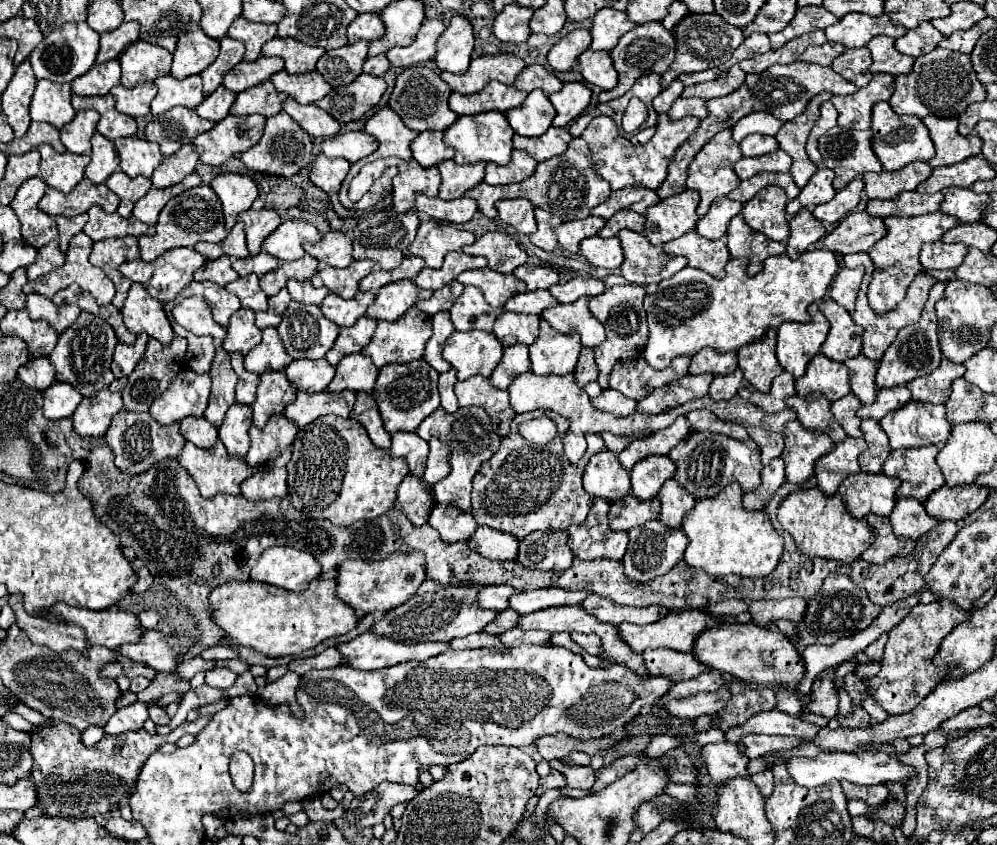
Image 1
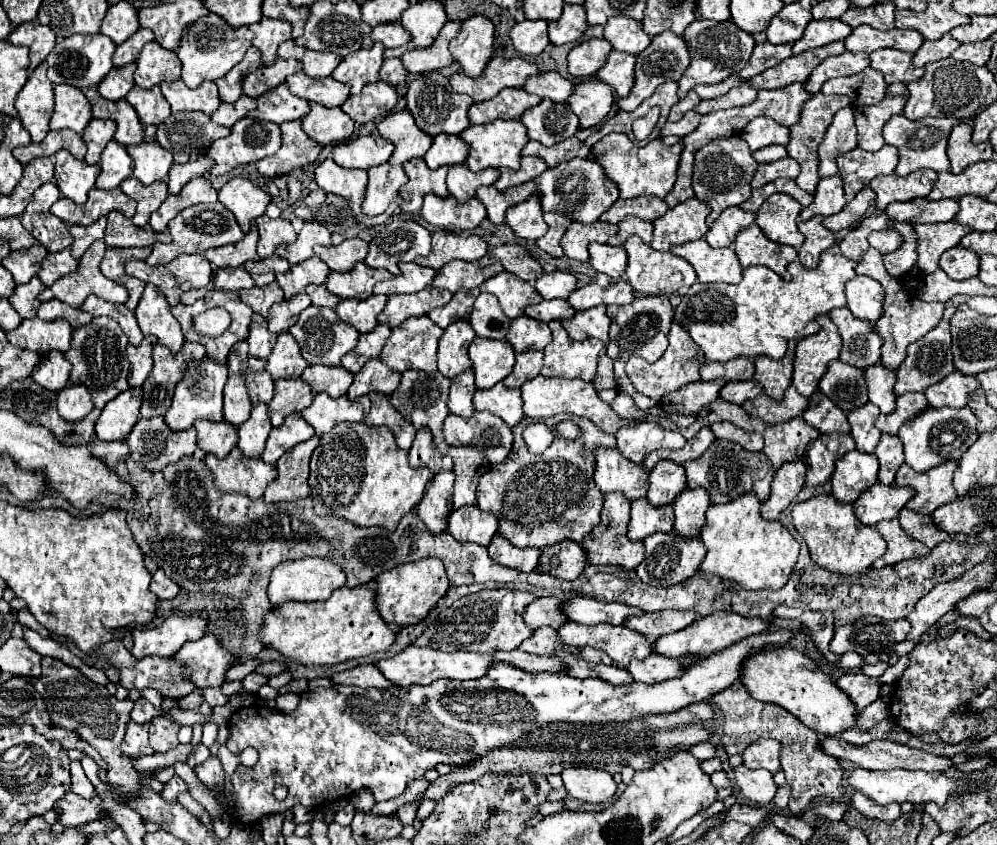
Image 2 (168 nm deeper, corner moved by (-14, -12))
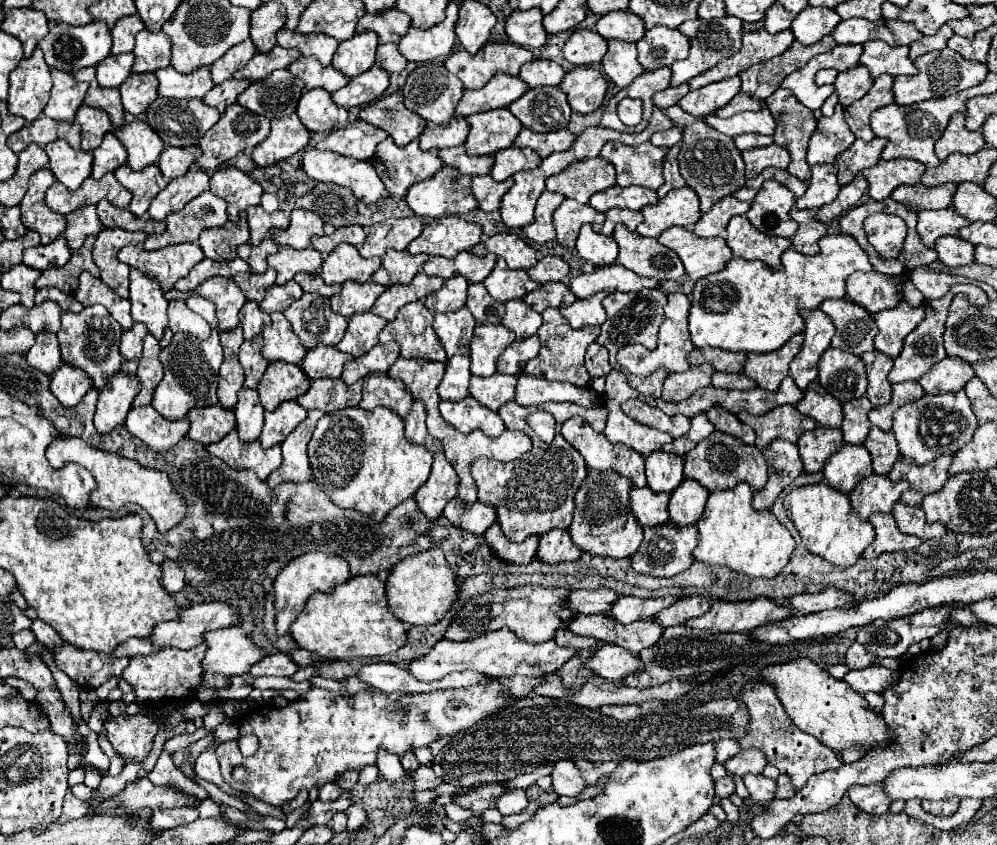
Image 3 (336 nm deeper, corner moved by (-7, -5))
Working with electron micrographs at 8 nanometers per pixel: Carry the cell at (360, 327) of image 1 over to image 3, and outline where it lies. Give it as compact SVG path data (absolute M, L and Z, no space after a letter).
M357 313L349 319L349 327L345 337L337 343L337 349L343 353L353 355L355 359L365 355L369 349L373 349L379 339L379 331L387 325L379 315L373 313Z

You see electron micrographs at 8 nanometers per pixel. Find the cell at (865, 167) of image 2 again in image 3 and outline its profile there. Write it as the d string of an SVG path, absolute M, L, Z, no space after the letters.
M875 137L869 143L855 139L855 143L849 149L839 153L835 157L835 167L839 171L839 185L851 183L863 169L879 163L881 151L885 149L885 143L887 141L879 139L879 137Z

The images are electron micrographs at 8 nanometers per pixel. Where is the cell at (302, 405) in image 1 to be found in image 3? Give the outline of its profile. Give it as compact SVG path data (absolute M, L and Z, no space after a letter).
M327 377L315 379L311 383L311 389L297 399L297 403L307 411L319 409L325 415L351 407L353 405L351 401L353 401L353 395L349 387L343 383L343 379L327 379Z

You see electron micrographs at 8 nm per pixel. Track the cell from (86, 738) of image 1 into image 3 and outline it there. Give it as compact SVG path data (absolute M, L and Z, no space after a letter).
M89 766L85 773L84 784L91 789L96 789L102 780L101 773L93 766Z

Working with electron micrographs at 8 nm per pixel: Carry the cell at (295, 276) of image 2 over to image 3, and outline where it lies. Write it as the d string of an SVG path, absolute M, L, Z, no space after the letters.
M279 247L275 255L267 257L269 267L277 271L277 285L285 285L295 277L295 273L317 273L321 269L323 257L317 249L291 249L291 247Z

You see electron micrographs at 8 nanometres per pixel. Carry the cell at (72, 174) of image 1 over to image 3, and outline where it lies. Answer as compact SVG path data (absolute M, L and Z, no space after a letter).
M57 139L45 147L49 155L49 169L55 179L63 183L69 191L75 191L89 175L93 165L93 155L81 149L73 149L67 141Z

